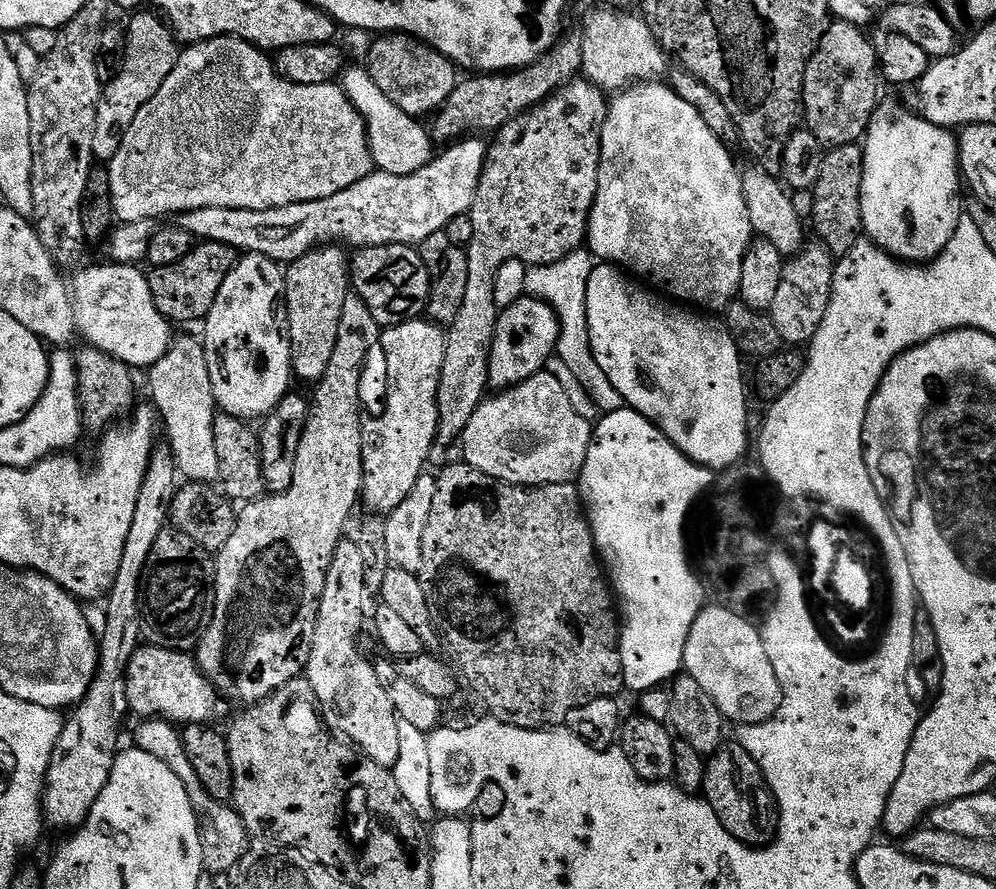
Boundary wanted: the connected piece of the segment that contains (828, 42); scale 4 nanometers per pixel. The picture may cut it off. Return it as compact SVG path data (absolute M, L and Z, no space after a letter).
M836 20L829 23L828 29L824 31L824 37L820 39L820 44L816 48L815 54L810 58L810 62L806 66L806 78L804 79L804 124L807 131L814 134L814 138L818 138L818 142L822 142L825 149L841 148L847 144L860 144L864 137L868 134L868 127L872 121L872 115L876 113L878 107L878 99L876 95L880 92L881 77L878 75L878 48L875 43L868 41L868 36L863 27L859 24L851 24L845 20Z

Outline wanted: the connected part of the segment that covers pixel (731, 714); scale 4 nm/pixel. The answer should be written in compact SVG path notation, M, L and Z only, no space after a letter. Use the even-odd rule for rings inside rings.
M731 607L700 609L698 618L694 618L694 626L690 626L690 634L686 638L683 671L714 698L714 706L723 714L725 721L736 723L736 726L746 724L761 724L771 720L780 709L780 683L774 674L774 666L770 666L770 658L766 654L764 637L761 629L756 628L747 616L740 616Z

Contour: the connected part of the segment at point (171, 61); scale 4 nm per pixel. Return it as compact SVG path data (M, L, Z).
M137 11L133 15L136 17L126 24L124 68L118 78L103 85L100 93L98 118L94 126L94 157L100 162L111 162L114 154L118 154L122 138L126 138L126 130L130 130L134 118L138 118L138 110L142 110L142 106L146 106L146 102L150 102L150 98L162 90L162 82L170 78L170 70L174 70L182 51L167 19L155 11L148 11Z

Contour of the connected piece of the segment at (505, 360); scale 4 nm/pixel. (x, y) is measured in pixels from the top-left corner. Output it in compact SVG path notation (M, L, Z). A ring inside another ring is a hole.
M525 294L514 306L503 309L496 317L496 333L488 367L488 386L492 390L511 388L526 378L545 371L545 364L554 355L560 323L546 302Z

